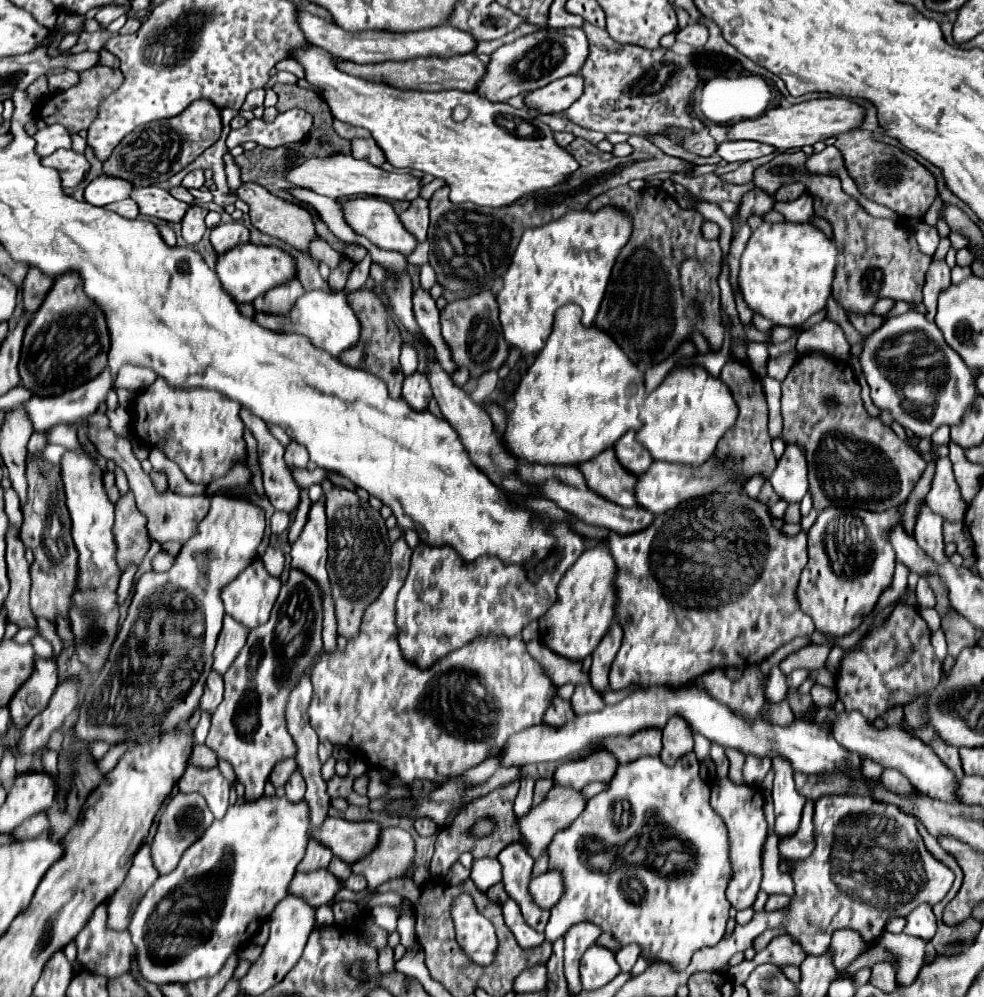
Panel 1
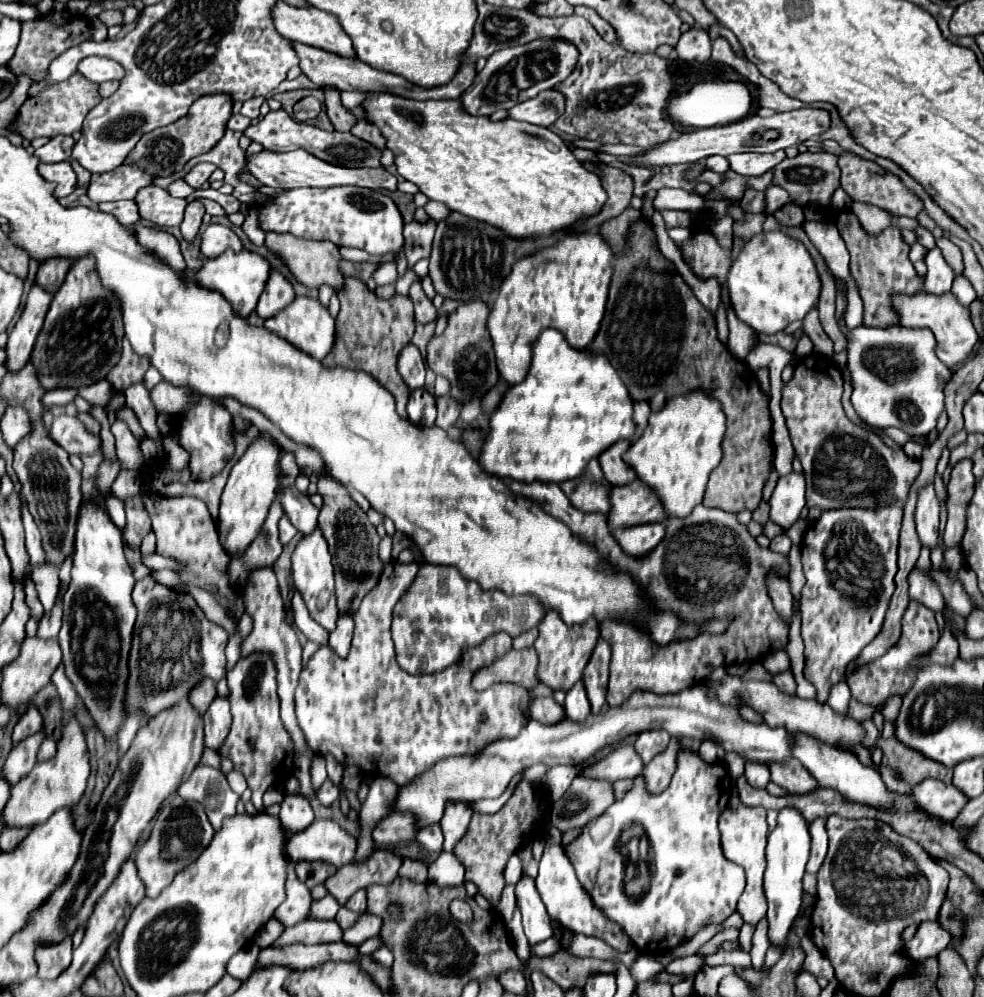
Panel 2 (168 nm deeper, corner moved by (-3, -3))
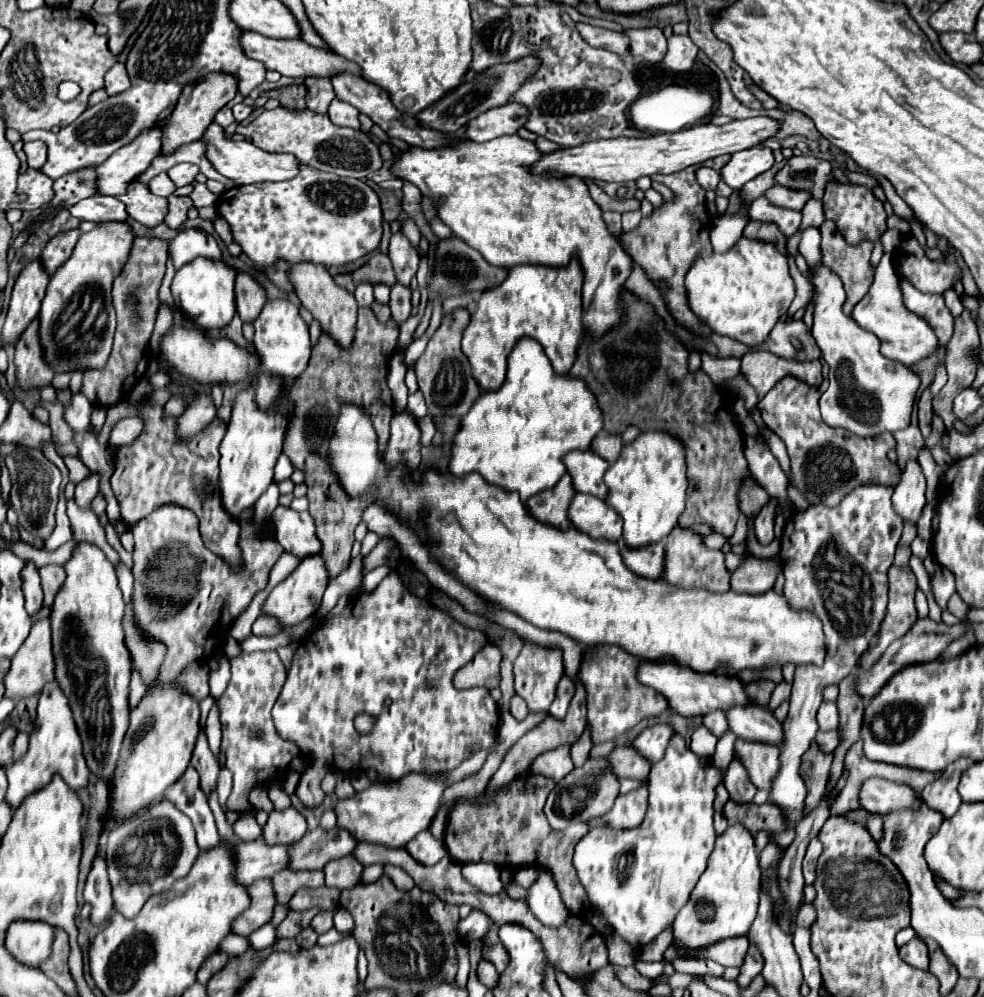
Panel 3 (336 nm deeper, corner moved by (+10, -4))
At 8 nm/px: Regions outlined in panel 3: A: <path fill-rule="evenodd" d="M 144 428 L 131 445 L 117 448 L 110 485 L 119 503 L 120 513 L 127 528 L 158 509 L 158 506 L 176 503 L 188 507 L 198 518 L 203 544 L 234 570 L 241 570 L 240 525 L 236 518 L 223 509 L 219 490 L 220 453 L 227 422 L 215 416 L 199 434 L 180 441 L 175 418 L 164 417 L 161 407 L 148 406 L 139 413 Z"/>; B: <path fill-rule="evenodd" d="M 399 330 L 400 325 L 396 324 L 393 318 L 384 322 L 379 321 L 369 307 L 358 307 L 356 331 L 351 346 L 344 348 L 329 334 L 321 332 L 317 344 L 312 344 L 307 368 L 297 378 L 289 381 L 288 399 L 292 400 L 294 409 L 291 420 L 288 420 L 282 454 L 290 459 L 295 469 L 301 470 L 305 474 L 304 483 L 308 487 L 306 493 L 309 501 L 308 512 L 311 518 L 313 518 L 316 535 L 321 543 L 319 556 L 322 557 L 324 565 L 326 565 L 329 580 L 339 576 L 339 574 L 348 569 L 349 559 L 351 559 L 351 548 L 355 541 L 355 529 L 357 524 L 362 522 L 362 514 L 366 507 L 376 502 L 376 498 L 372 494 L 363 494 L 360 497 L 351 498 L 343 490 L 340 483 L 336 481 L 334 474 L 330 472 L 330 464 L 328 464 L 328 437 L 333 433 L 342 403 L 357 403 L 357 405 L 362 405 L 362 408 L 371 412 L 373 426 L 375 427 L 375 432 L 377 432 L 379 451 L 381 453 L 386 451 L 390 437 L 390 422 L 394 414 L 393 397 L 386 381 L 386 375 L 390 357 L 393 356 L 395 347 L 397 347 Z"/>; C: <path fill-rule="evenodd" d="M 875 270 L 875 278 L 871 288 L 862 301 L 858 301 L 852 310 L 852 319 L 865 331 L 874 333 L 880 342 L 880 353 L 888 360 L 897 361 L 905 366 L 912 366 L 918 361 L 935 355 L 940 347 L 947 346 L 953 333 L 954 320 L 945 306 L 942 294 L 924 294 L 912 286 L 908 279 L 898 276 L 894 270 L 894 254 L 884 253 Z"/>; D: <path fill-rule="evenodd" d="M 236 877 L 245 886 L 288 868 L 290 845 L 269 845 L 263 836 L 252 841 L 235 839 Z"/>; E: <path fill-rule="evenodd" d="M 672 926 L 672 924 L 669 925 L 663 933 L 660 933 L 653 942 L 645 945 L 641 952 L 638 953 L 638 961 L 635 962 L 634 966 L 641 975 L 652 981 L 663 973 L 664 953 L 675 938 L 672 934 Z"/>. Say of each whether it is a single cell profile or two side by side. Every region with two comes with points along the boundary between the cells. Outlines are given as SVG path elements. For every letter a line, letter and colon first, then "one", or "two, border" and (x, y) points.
A: one
B: one
C: two, border (900, 277), (898, 279), (898, 286), (903, 303), (929, 323), (940, 346)
D: one
E: two, border (638, 960), (649, 962), (663, 960)

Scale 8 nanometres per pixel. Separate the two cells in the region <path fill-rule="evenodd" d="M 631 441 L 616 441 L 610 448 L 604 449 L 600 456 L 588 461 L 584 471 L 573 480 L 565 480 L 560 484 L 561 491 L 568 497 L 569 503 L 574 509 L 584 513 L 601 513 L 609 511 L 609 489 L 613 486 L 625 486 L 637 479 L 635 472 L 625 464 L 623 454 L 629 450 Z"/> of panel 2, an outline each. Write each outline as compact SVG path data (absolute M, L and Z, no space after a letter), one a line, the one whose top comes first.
M616 441L597 456L602 475L608 485L623 487L637 479L635 472L623 460L623 454L629 450L630 445L631 441Z
M597 458L588 461L580 476L560 484L572 507L586 514L608 513L609 489L612 487L606 483Z

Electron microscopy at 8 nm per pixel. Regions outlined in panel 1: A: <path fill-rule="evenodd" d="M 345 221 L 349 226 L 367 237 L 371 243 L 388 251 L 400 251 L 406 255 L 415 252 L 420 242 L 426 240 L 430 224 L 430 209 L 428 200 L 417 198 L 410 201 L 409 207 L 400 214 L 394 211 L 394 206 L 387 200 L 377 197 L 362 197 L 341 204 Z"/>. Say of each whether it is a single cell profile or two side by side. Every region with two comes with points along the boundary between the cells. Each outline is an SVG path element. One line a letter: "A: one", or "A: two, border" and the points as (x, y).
A: two, border (398, 214), (400, 222), (420, 241)

